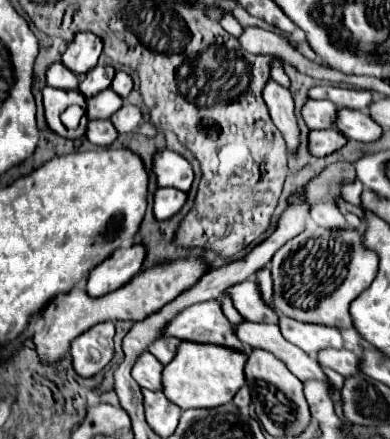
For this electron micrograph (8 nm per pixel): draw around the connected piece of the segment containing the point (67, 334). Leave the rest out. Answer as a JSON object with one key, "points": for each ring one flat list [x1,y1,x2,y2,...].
{"points":[[189,257,189,259,161,263,153,269,147,269,145,273,135,275,129,281,129,285,125,285,105,297,99,297,99,299,93,299,85,291,77,291,77,289,55,297,45,311,45,323,47,323,45,329,41,333,35,333,35,345,37,345,37,353,39,353,41,361,43,363,61,361,65,357,65,353,69,353,71,341,75,337,79,337,81,333,85,333,85,329,89,331,97,323,123,321,123,319,133,319,133,321,145,319,147,315,159,311,165,303,173,301,179,293,183,293,185,289,195,285,203,273,205,273,205,263]]}

